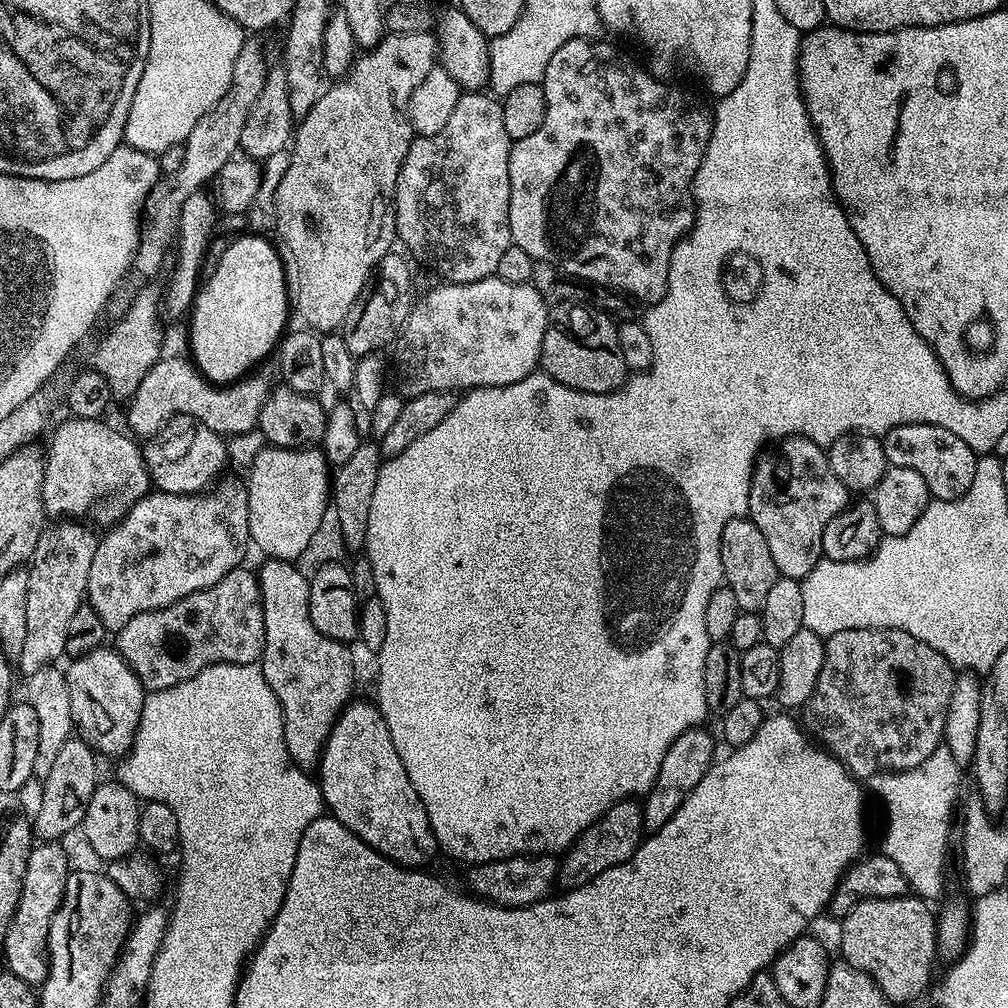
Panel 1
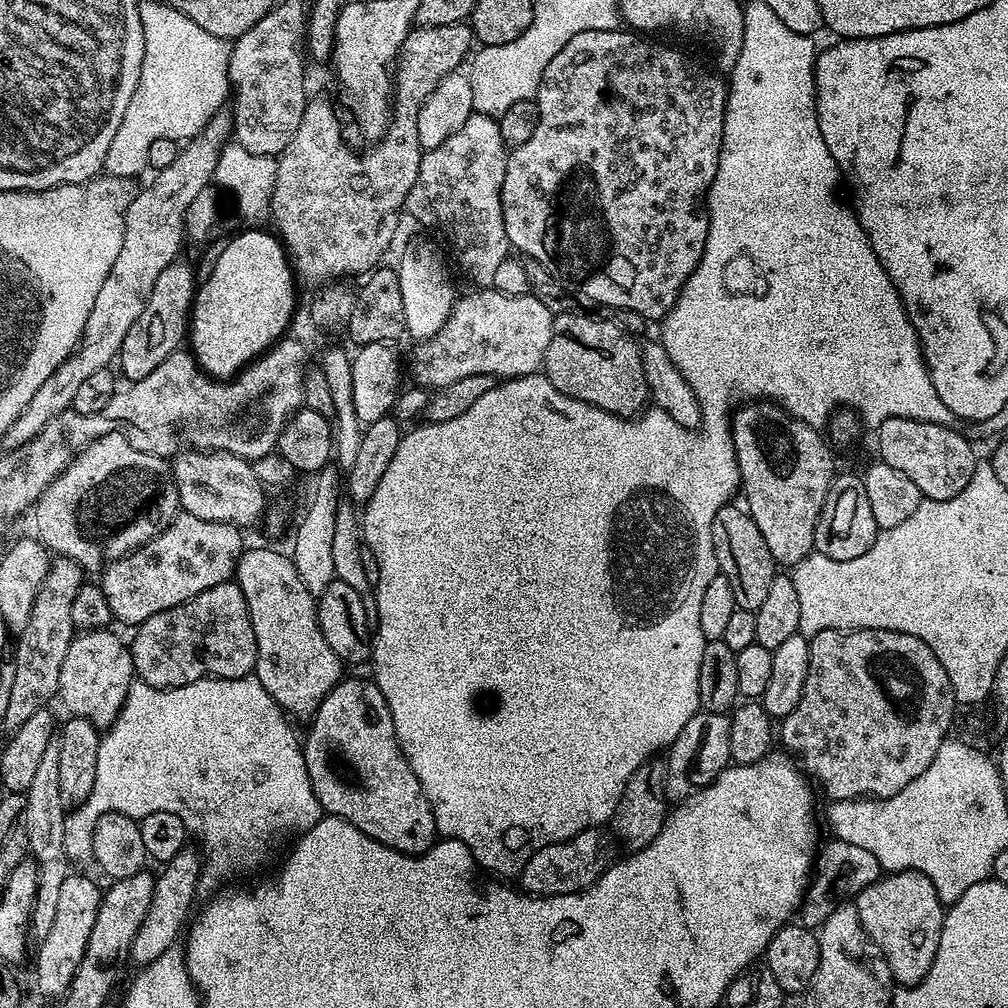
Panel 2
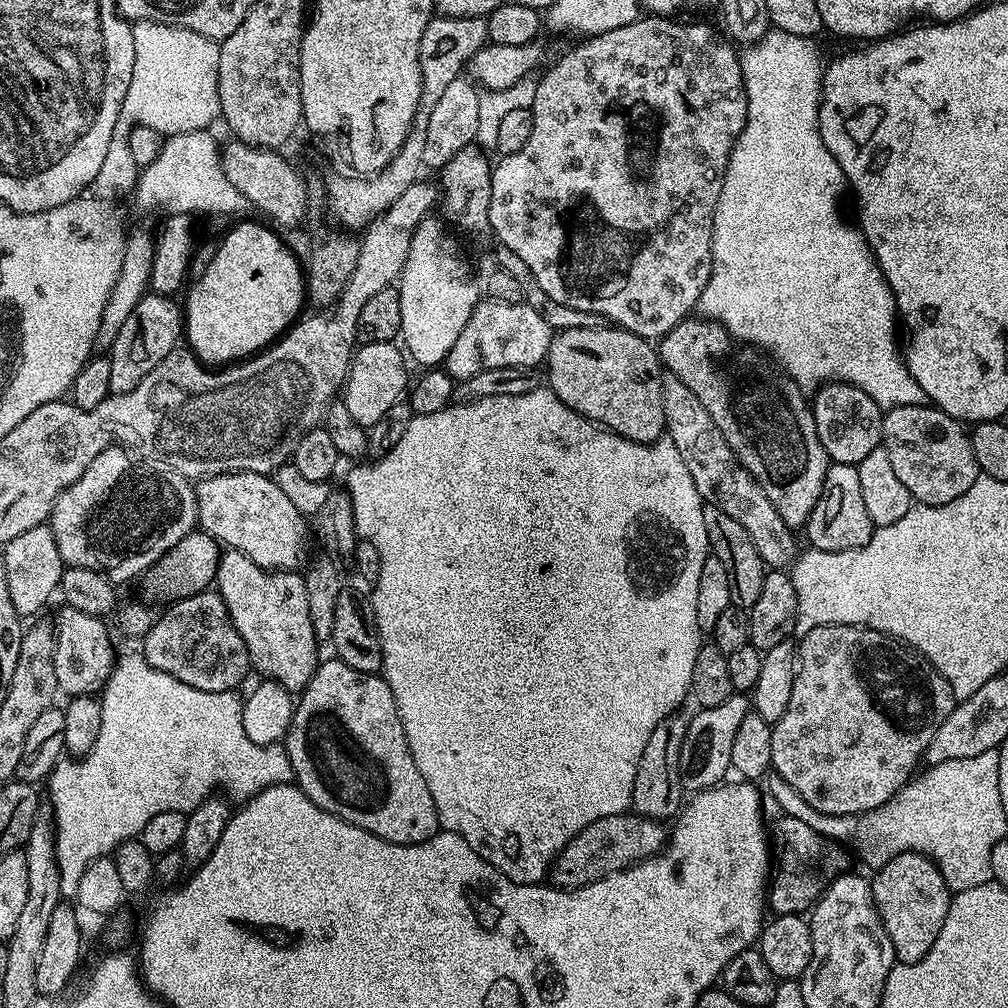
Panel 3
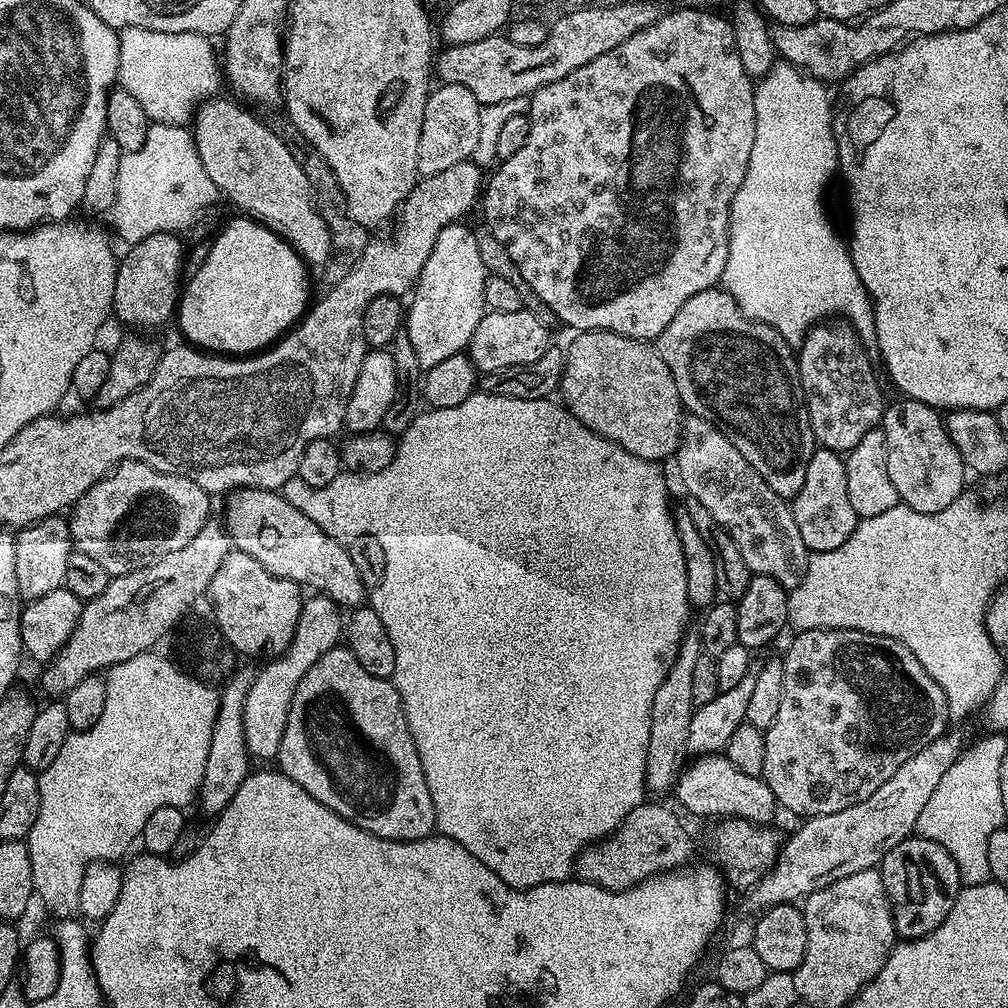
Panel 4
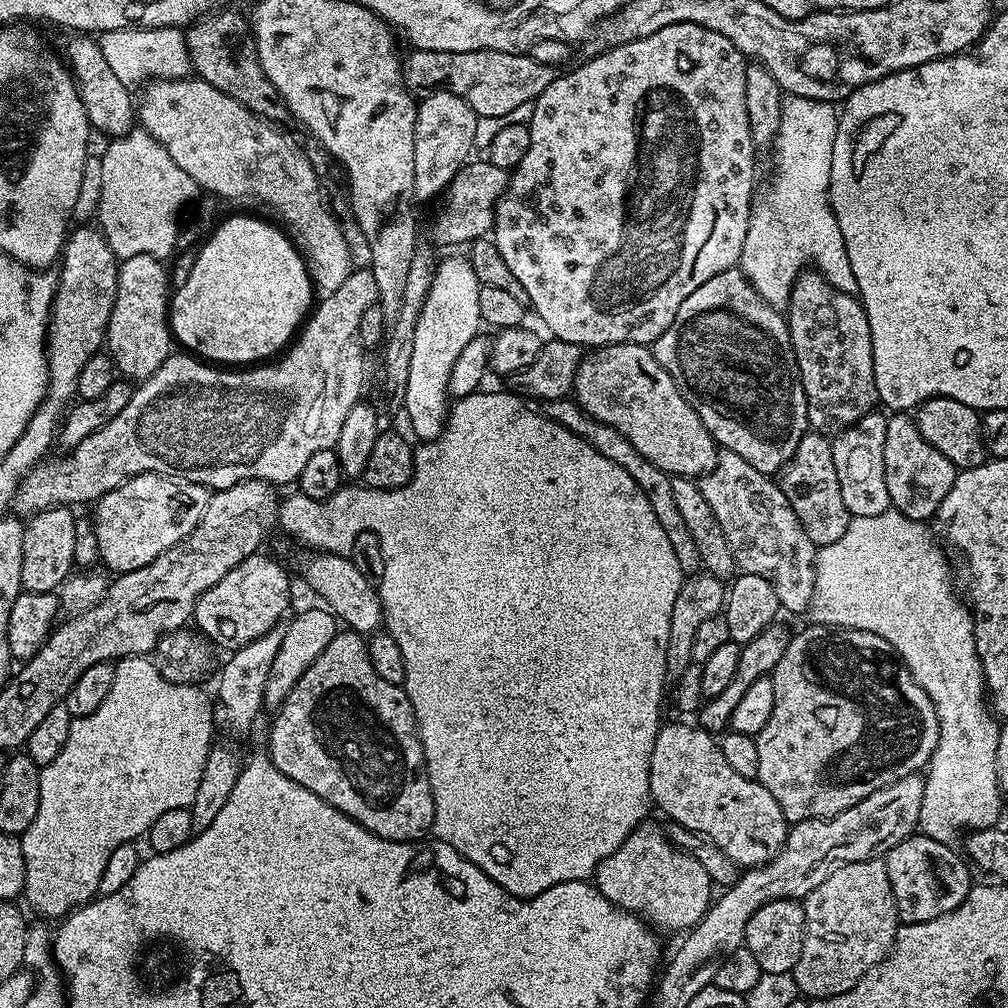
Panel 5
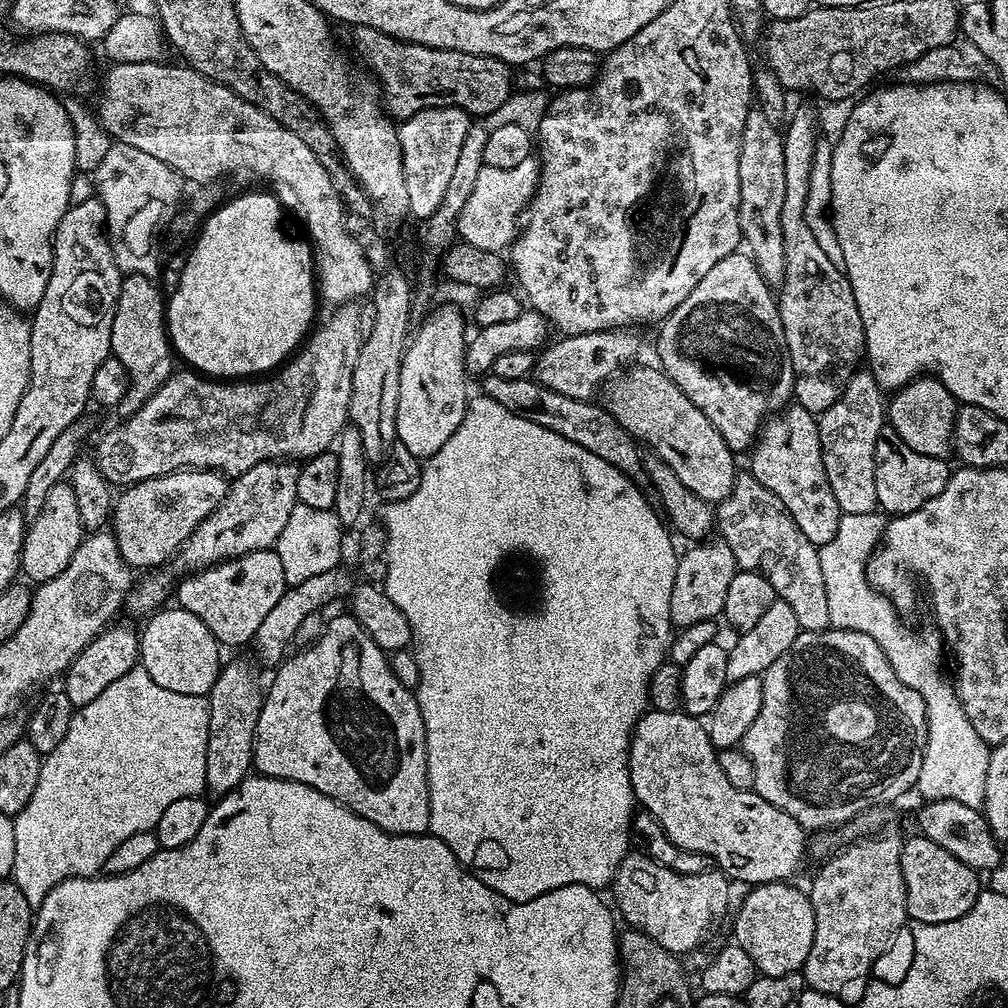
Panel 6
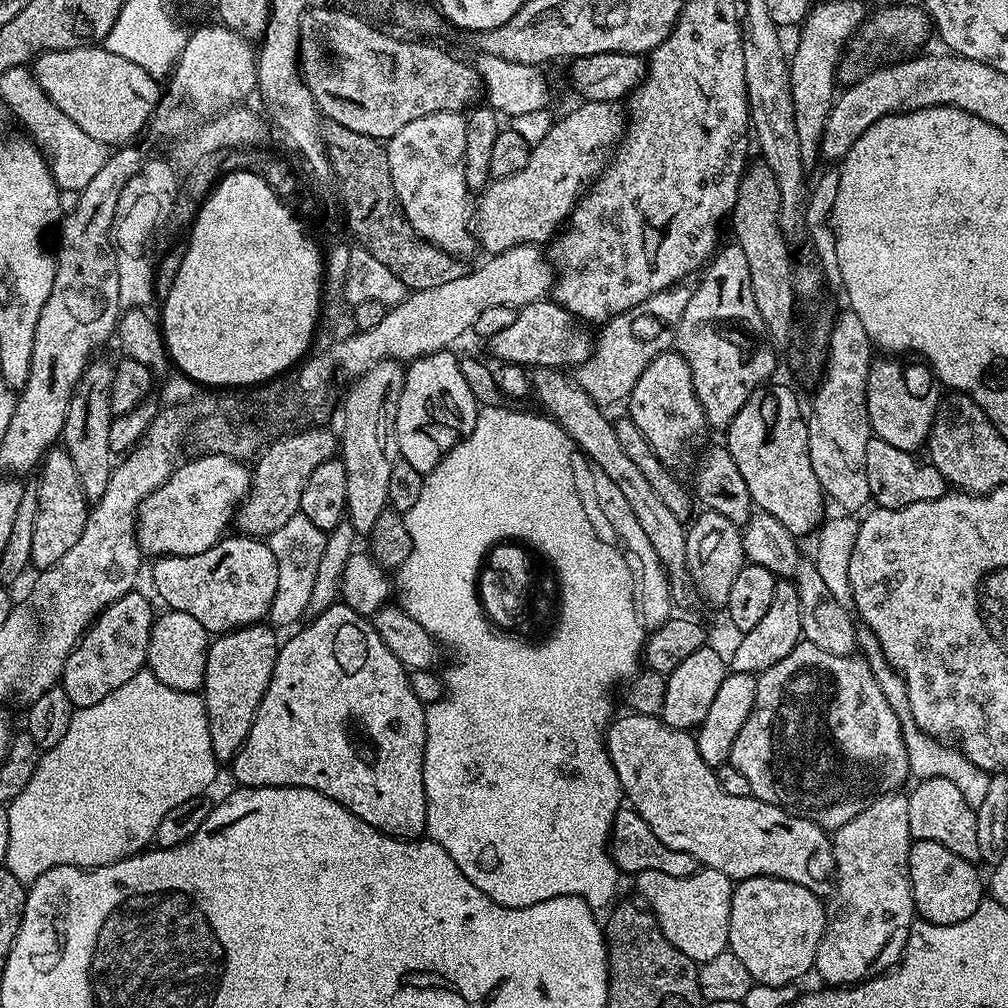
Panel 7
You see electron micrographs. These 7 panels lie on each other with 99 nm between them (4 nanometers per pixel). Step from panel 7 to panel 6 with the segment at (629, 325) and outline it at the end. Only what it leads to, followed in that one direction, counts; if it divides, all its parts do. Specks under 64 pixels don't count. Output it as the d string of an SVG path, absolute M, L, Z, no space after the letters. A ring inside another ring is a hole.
M616 328L612 332L561 335L556 338L560 340L553 339L536 356L534 379L550 390L558 390L558 394L566 394L566 398L592 400L596 391L599 393L617 373L635 361L632 359L640 352L640 340L634 333L626 328Z

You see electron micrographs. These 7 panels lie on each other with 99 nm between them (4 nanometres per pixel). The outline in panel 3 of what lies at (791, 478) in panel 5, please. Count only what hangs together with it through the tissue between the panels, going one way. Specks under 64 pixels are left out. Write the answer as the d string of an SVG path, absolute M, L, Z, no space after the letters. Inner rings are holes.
M829 463L822 494L806 525L807 543L811 547L827 552L854 550L866 546L873 531L870 514L866 514L866 502L862 498L862 485L858 482L856 465Z

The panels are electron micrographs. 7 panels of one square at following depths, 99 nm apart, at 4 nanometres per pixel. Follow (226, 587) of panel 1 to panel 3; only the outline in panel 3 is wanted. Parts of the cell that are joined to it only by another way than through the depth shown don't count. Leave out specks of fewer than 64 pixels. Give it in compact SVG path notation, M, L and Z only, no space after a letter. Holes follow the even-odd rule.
M205 590L193 596L169 603L164 613L152 621L150 630L142 637L142 654L154 670L194 686L194 690L207 692L230 692L239 689L239 684L250 673L246 642L234 626L226 610L226 602L219 591Z

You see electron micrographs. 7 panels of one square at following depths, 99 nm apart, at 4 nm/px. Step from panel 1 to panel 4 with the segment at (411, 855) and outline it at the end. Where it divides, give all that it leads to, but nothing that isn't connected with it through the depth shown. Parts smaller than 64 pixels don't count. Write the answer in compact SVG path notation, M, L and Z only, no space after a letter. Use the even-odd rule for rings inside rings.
M337 646L326 650L326 654L322 654L318 658L318 662L314 662L314 666L310 666L310 670L306 670L306 678L302 678L302 682L298 682L298 686L294 690L294 702L290 702L282 742L278 749L279 760L279 771L283 772L287 779L298 782L298 786L302 786L302 790L306 790L306 794L310 794L310 798L322 802L322 806L326 806L334 814L346 818L352 824L358 825L362 830L366 830L378 838L386 838L387 840L421 840L433 835L436 827L434 802L430 798L430 790L426 786L422 762L418 758L418 750L414 746L414 738L410 734L410 726L406 722L406 714L396 685L391 680L374 678L374 674L367 672L362 667L362 662L358 662L358 658L354 658L354 654L346 646Z

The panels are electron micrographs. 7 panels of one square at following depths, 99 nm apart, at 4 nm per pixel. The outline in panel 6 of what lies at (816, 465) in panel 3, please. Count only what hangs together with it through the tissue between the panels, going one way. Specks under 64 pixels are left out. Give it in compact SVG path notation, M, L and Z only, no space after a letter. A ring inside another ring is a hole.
M737 250L730 253L728 257L722 258L722 262L717 262L702 277L702 282L698 282L698 286L694 286L694 290L690 290L686 302L682 302L669 316L664 317L659 325L659 328L661 327L660 337L656 340L656 352L660 355L659 367L680 387L682 394L686 394L686 398L690 398L690 402L694 402L694 406L698 406L698 410L702 410L702 414L706 414L706 418L710 418L714 430L718 430L718 434L722 434L726 446L730 446L733 453L736 454L741 454L740 452L744 451L744 453L747 453L755 445L756 438L760 435L760 430L764 426L764 421L769 416L781 411L793 399L794 370L790 362L790 350L786 346L786 334L782 330L778 300L774 292L772 296L772 292L773 289L762 278L758 266L747 251Z

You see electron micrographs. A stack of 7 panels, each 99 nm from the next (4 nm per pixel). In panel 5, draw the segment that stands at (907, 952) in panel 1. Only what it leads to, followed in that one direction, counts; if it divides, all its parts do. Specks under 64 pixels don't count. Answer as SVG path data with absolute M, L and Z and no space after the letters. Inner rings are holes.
M913 834L898 842L898 846L891 848L883 857L900 924L930 922L930 918L942 918L942 914L950 914L950 910L964 901L973 886L974 877L968 873L969 865L965 857L961 853L960 857L956 850L929 836Z

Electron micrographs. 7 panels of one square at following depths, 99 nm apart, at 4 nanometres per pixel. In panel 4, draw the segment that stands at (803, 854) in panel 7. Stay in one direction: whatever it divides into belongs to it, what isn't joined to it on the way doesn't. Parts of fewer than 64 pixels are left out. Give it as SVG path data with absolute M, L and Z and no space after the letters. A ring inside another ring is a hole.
M722 754L701 756L693 761L693 764L691 761L681 771L674 789L674 796L680 799L679 807L685 813L688 811L696 816L748 820L751 824L764 826L778 812L776 796L763 778L742 774L742 770L738 770L738 766L734 766L734 762L730 762Z

